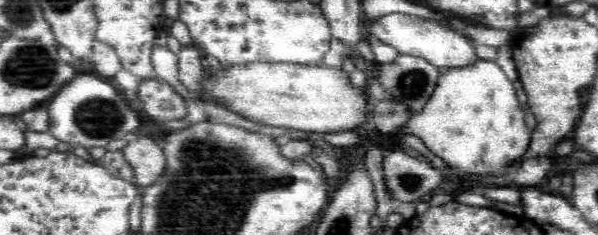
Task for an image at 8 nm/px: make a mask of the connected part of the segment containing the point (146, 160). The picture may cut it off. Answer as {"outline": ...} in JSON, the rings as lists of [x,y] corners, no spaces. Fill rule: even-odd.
{"outline":[[[141,136],[122,148],[127,163],[133,167],[134,180],[139,188],[151,185],[163,173],[165,162],[159,142]]]}

